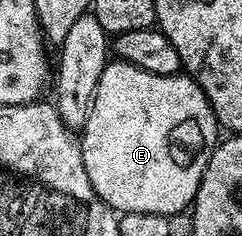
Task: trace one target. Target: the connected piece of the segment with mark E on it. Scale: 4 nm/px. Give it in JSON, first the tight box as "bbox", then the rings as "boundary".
{"bbox":[81,62,221,218],"boundary":[[[108,62],[95,87],[95,97],[87,111],[87,124],[81,129],[85,170],[93,190],[116,213],[175,218],[182,208],[192,207],[219,132],[221,125],[207,101],[207,95],[190,76],[155,76],[130,62]]]}

